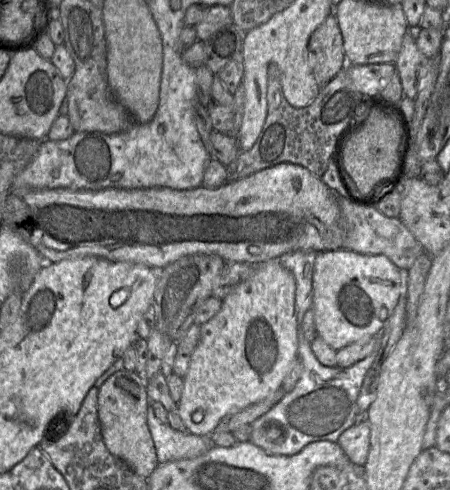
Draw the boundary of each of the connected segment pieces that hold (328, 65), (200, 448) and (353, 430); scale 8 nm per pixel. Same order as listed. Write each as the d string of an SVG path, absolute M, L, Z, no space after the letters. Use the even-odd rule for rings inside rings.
M334 13L313 31L307 45L307 53L308 64L320 87L346 67L343 39Z
M149 401L147 407L147 425L154 443L159 464L194 459L208 450L209 438L201 438L188 432L179 432L168 424L157 420Z
M366 418L343 431L337 444L351 463L363 467L367 461L370 446L370 427Z

